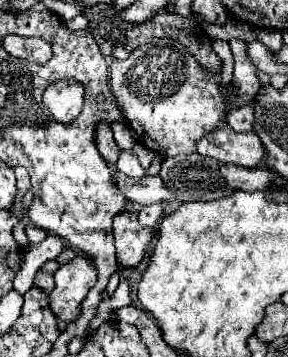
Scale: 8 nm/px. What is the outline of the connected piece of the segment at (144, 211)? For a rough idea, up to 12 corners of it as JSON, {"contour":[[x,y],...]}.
{"contour":[[162,205],[142,207],[138,219],[146,227],[156,227]]}

